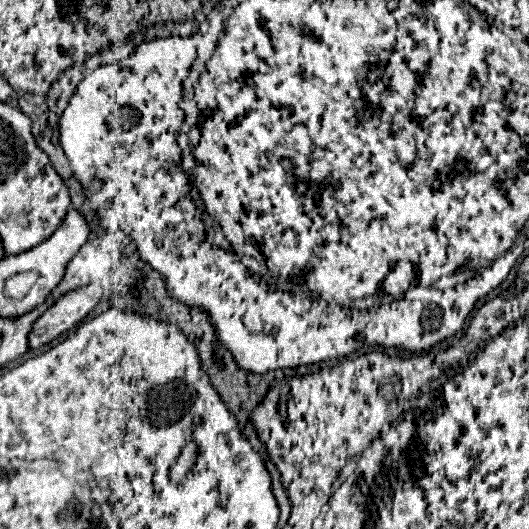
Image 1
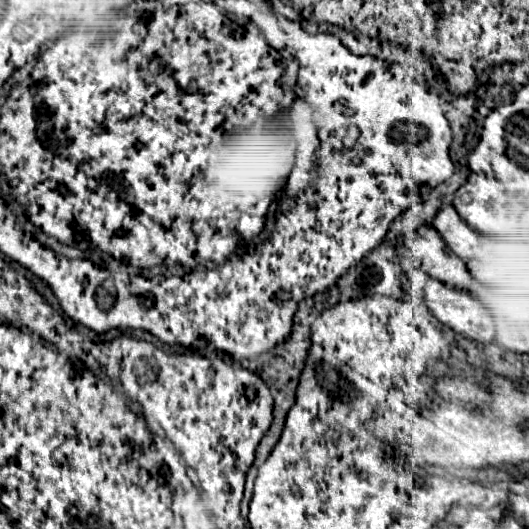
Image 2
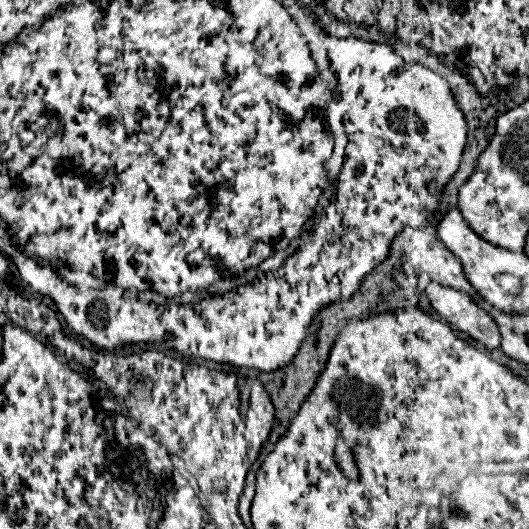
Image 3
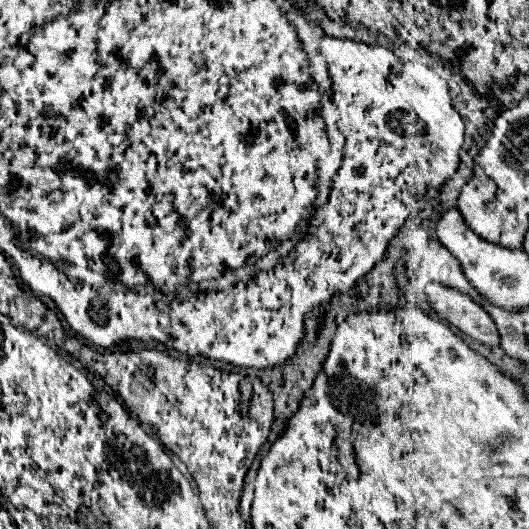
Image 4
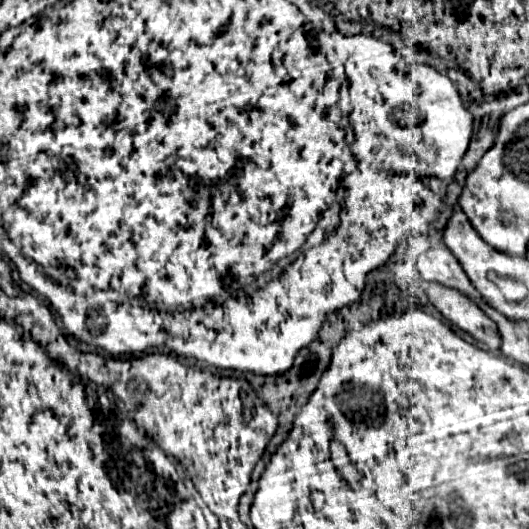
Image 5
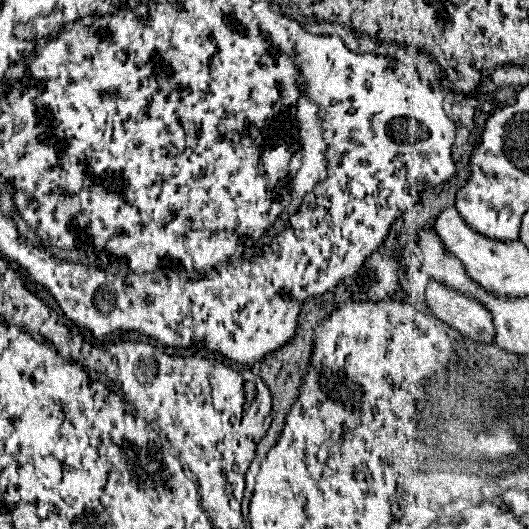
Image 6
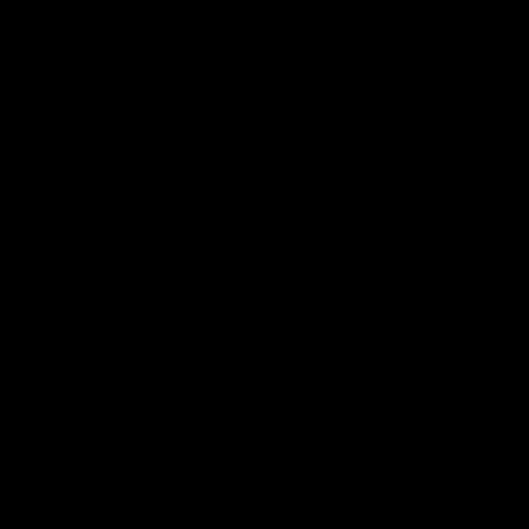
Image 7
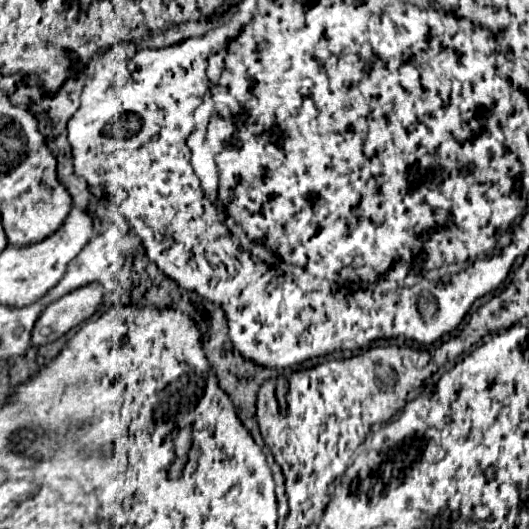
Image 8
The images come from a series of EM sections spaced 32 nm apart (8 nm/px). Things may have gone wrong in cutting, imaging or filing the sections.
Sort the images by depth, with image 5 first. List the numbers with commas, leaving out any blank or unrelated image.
5, 1, 3, 4, 8, 6, 2

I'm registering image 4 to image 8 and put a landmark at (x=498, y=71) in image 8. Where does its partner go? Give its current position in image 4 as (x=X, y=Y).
(x=30, y=71)

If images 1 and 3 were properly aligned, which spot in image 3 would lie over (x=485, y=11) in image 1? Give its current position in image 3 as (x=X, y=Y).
(x=43, y=11)

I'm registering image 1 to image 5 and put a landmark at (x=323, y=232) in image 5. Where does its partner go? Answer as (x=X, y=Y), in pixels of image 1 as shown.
(x=205, y=232)

